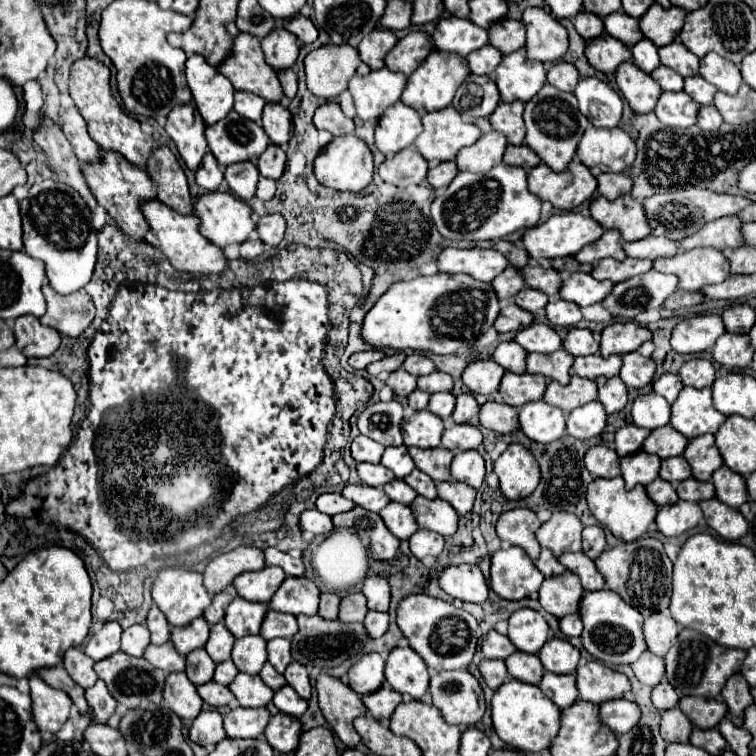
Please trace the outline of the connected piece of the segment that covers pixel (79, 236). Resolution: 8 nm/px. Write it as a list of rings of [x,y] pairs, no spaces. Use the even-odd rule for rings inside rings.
[[[38,179],[28,197],[20,201],[24,227],[24,251],[46,263],[46,277],[54,291],[66,295],[82,289],[94,273],[98,237],[86,201],[68,185],[54,179]]]

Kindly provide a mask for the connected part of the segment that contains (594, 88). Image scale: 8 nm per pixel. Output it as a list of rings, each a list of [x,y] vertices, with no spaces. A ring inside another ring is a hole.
[[[584,77],[578,81],[574,95],[580,111],[596,127],[616,127],[622,117],[622,99],[604,81],[596,77]]]

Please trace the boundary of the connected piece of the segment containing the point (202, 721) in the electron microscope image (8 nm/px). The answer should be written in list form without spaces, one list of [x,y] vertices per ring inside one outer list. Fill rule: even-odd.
[[[216,709],[202,711],[194,721],[188,731],[188,737],[192,743],[202,745],[202,747],[214,747],[226,737],[224,725],[222,725],[222,715]]]

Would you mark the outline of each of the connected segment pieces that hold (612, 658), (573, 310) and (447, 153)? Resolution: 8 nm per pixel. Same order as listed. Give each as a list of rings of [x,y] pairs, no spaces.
[[[610,589],[600,591],[584,591],[580,601],[580,617],[584,623],[582,631],[582,645],[584,649],[598,661],[620,665],[620,663],[634,663],[648,647],[642,635],[642,623],[644,617],[634,611],[634,607],[628,607],[622,597]]]
[[[554,301],[554,303],[548,303],[546,305],[546,317],[552,325],[558,325],[558,327],[574,327],[580,319],[582,319],[582,313],[580,313],[580,307],[570,303],[570,301]]]
[[[454,107],[426,113],[422,117],[422,125],[424,131],[416,137],[414,145],[418,153],[430,163],[452,161],[462,147],[472,145],[482,135],[476,125],[462,121]]]

